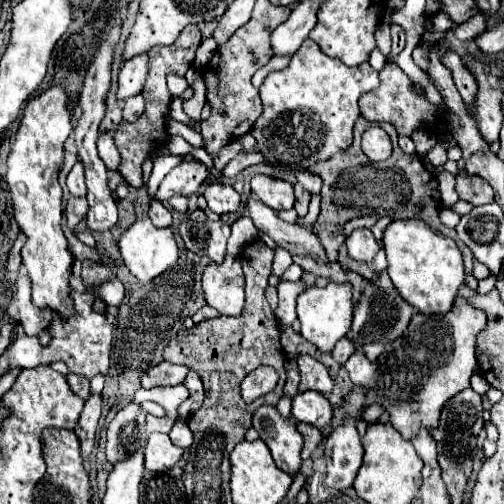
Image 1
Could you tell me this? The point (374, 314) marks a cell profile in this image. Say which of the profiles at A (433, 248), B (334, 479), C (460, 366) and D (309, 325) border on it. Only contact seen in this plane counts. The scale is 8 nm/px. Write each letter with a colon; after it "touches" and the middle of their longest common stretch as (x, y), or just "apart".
A: touches (399, 292)
B: apart
C: touches (389, 344)
D: touches (351, 319)

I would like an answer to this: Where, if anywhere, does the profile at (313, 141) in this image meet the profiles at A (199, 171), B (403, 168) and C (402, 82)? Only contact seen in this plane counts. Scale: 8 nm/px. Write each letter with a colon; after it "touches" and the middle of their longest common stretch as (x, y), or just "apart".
A: apart
B: touches (341, 150)
C: touches (367, 92)

